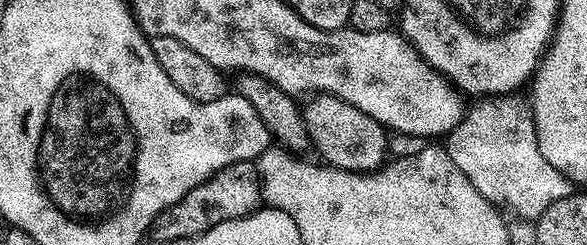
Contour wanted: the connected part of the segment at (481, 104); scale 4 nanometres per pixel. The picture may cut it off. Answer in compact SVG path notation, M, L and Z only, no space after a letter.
M502 93L480 98L446 136L445 148L479 194L494 205L505 203L519 216L538 220L558 199L571 192L571 182L557 171L537 147L535 121L530 102L523 94Z

